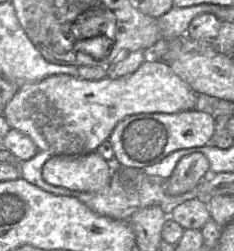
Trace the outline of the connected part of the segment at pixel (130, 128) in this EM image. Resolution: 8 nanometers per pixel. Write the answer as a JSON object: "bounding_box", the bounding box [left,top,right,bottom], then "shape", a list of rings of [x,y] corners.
{"bounding_box":[108,111,214,169],"shape":[[[203,111],[141,113],[128,116],[117,123],[108,139],[113,147],[113,159],[116,165],[143,169],[160,162],[176,150],[210,144],[213,140],[214,128],[214,117]]]}

